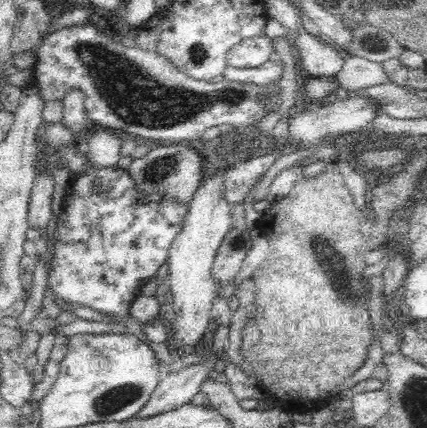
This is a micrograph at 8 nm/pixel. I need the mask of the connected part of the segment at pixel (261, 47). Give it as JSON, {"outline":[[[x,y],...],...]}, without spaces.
{"outline":[[[257,35],[253,39],[243,39],[234,45],[227,55],[227,66],[236,69],[261,67],[270,60],[273,53],[272,39],[267,35]]]}

